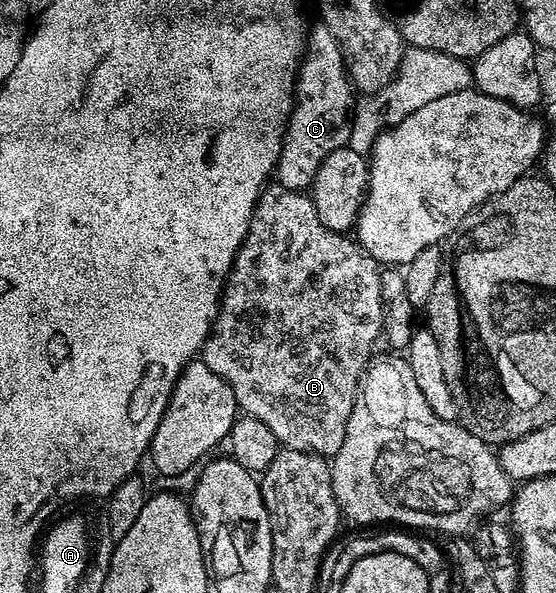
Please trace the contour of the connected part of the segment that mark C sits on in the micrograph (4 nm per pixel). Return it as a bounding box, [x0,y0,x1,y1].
[276,24,356,192]

